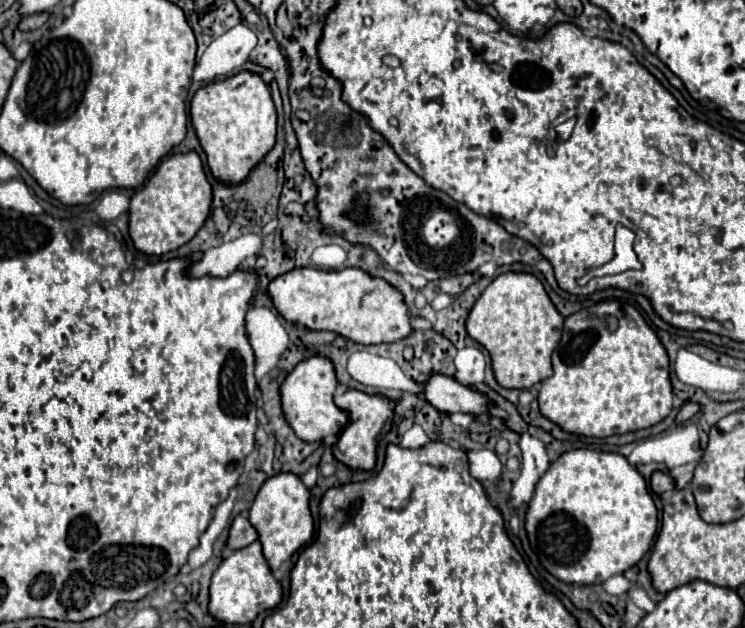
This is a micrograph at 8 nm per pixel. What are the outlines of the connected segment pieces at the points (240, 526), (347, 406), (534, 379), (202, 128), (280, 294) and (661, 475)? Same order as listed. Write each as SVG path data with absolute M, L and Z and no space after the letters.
M235 516L229 528L229 536L227 536L227 548L231 550L241 550L249 544L253 544L257 540L257 532L255 528L251 528L249 520L245 516Z
M347 390L335 396L335 404L349 414L349 424L339 434L339 440L333 446L333 456L351 470L373 470L377 442L393 422L393 402L385 396L369 396L359 390Z
M507 272L497 276L477 298L465 328L475 342L487 348L495 380L503 388L523 390L551 376L551 352L559 344L563 316L533 274Z
M239 72L231 78L199 88L191 100L189 112L201 148L207 156L207 166L213 178L225 186L245 182L249 172L275 146L277 114L269 86L257 74Z
M293 268L273 278L267 292L273 306L287 322L301 324L315 332L335 332L357 344L397 342L411 332L411 314L403 302L403 296L385 280L371 278L361 268Z
M655 472L655 474L651 476L651 490L653 490L655 494L663 494L663 492L669 492L669 490L673 490L673 488L675 488L675 482L673 482L673 478L667 476L665 472Z

